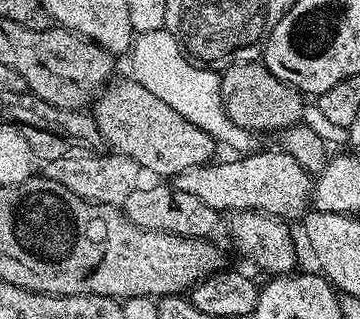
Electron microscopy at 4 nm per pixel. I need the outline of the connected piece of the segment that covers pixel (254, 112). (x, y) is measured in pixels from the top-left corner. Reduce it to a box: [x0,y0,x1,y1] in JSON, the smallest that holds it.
[219,62,305,134]

